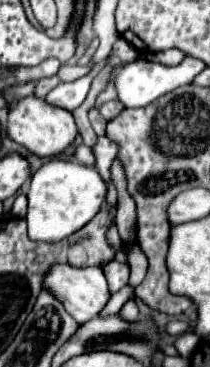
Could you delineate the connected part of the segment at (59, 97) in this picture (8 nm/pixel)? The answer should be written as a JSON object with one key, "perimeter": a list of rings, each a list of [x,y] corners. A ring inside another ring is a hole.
{"perimeter":[[[107,57],[100,64],[96,64],[90,74],[86,74],[86,76],[74,80],[74,82],[62,82],[62,84],[58,84],[54,90],[48,92],[46,102],[52,104],[52,106],[58,106],[58,108],[76,110],[86,100],[86,94],[88,94],[88,90],[92,86],[92,80],[96,78],[96,74],[106,66],[108,61],[109,58]]]}

